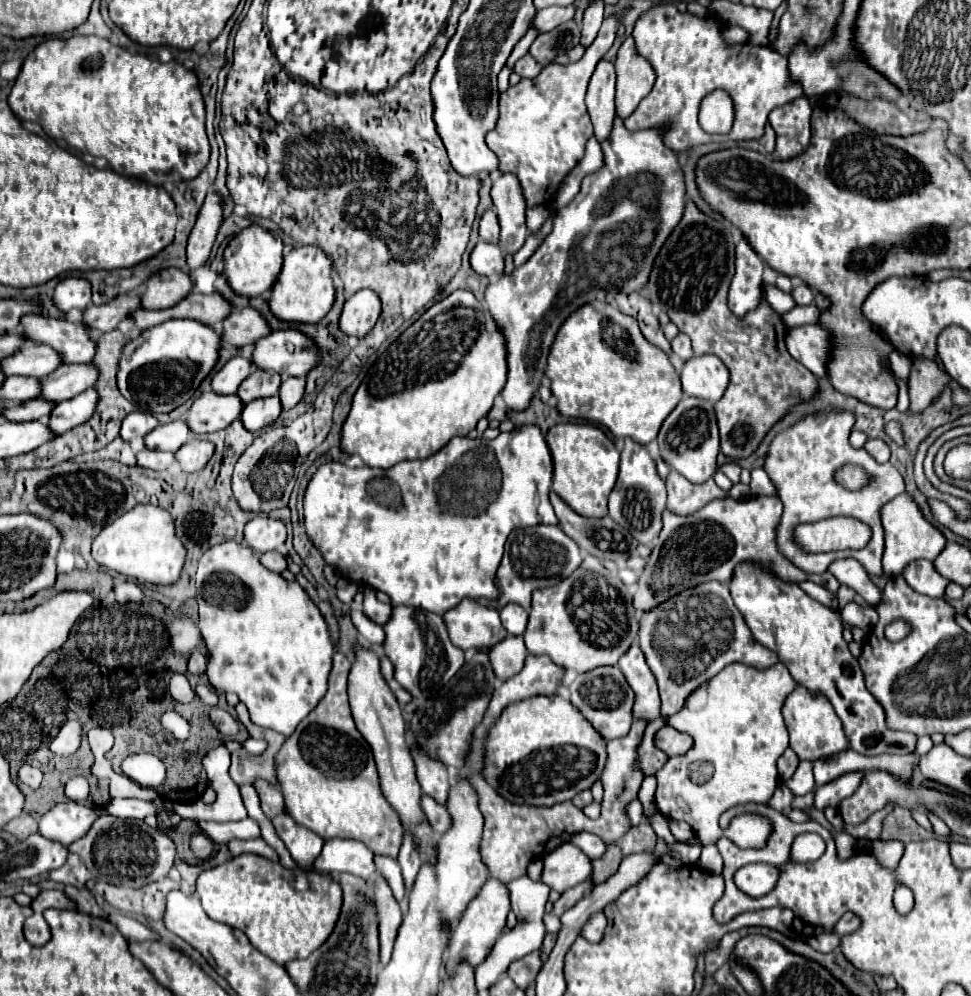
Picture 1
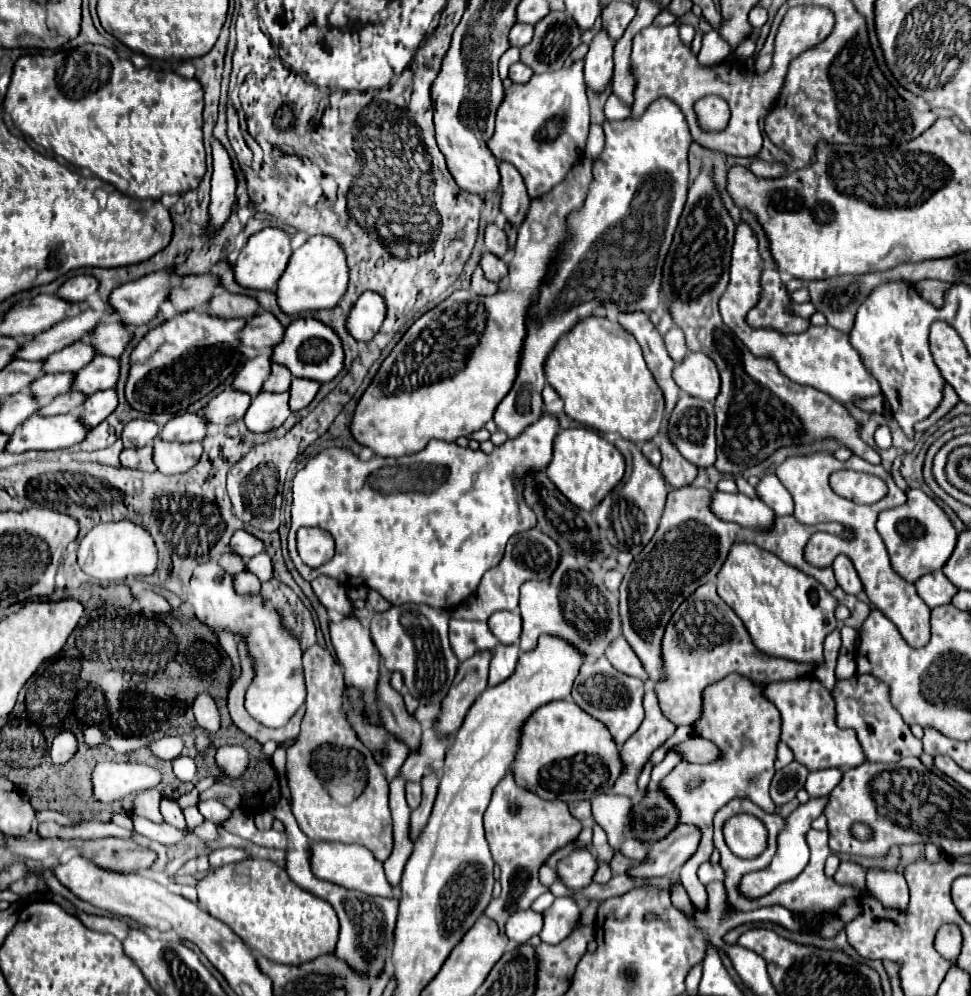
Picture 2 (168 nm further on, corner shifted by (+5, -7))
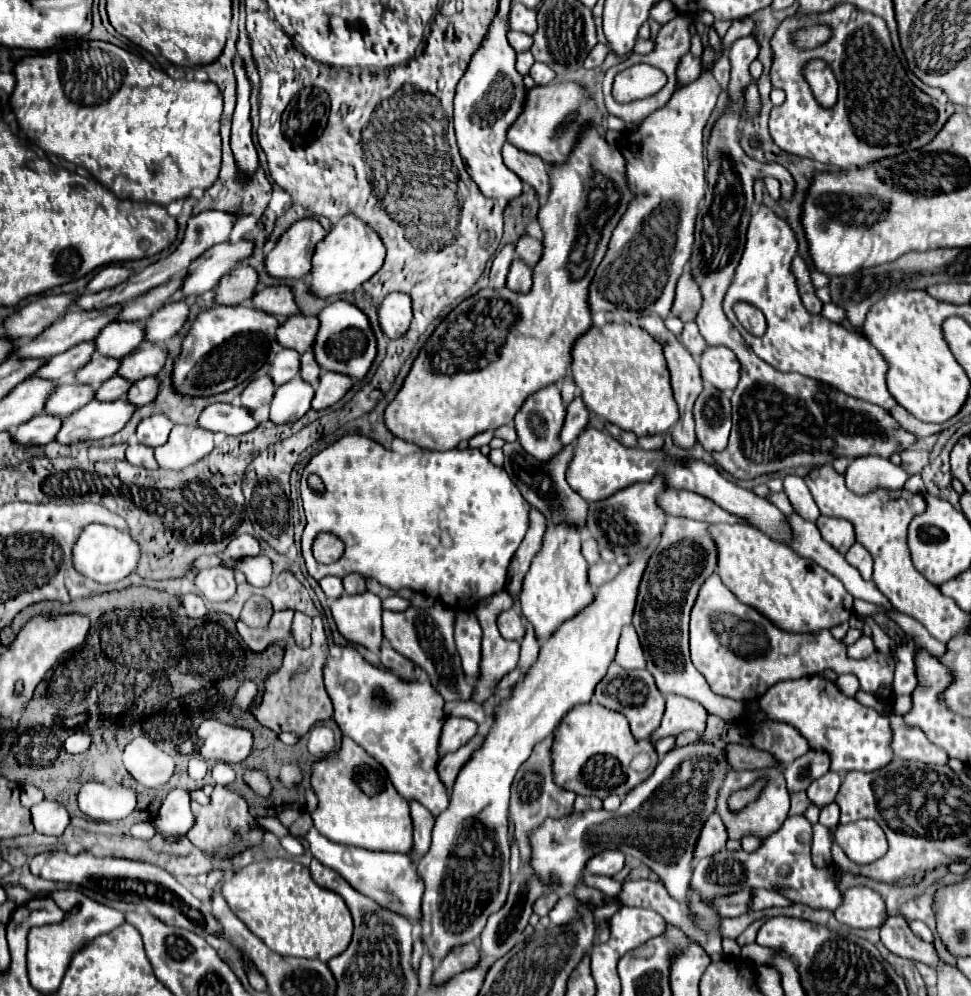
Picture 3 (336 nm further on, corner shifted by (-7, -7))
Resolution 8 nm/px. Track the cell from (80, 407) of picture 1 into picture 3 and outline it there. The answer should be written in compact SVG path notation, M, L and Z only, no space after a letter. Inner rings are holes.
M148 376L148 378L142 378L138 382L134 382L134 386L128 390L126 394L126 400L136 404L136 406L144 406L144 404L150 404L156 396L158 396L158 378L156 376Z

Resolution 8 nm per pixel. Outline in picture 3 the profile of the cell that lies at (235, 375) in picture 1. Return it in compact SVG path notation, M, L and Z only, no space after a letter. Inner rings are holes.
M282 348L282 350L276 354L274 362L272 362L272 372L270 372L270 376L272 376L272 380L274 380L274 386L276 386L276 378L284 378L284 382L280 382L280 386L282 386L282 384L290 382L292 378L296 378L298 374L300 374L300 354L298 354L296 350Z

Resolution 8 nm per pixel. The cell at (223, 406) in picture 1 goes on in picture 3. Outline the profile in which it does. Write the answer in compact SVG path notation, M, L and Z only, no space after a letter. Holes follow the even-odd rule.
M260 376L260 378L252 380L244 388L240 400L242 400L244 408L248 408L248 410L254 412L254 410L270 404L272 394L274 394L274 382L272 382L272 378L270 376Z

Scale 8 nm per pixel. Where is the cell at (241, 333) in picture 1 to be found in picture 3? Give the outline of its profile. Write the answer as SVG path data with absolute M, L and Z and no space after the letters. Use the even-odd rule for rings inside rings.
M296 314L288 318L280 326L280 330L276 330L276 338L282 346L304 354L304 350L312 350L312 342L316 338L318 328L320 328L320 320L316 316Z

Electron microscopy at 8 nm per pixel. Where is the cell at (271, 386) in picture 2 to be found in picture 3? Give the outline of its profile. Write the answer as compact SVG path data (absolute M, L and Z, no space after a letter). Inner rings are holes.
M308 350L306 354L302 354L302 370L300 370L300 378L304 378L306 382L310 382L312 386L316 386L318 378L320 378L320 364L316 362L312 350Z

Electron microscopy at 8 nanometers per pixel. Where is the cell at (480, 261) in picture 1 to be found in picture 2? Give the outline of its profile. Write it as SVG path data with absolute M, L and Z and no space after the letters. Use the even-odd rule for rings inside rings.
M484 252L482 258L480 258L480 268L484 270L484 276L492 282L500 282L504 276L508 276L508 266L502 258L490 254L490 252Z

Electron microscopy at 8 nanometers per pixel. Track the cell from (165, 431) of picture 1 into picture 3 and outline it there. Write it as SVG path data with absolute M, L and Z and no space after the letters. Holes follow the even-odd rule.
M218 402L208 406L200 414L198 426L212 432L226 432L232 436L240 436L240 434L252 432L258 426L258 420L254 420L252 412L244 410L244 406Z

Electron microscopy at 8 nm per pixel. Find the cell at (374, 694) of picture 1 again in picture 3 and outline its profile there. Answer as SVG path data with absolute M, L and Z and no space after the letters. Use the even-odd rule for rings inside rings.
M372 592L362 594L342 594L330 602L330 610L340 634L354 642L362 644L368 650L378 652L382 642L382 600Z

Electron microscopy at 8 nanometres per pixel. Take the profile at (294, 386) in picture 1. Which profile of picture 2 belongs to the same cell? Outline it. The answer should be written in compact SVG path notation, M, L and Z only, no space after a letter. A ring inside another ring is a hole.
M294 378L292 386L290 386L290 410L302 410L306 408L312 398L316 396L320 384L314 380L306 380L306 378Z

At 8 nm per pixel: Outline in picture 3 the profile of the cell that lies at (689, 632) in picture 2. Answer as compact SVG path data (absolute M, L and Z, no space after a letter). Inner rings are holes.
M716 574L704 580L692 608L690 654L696 670L706 678L712 692L736 700L758 700L776 682L798 680L804 674L820 674L826 668L832 668L836 674L854 674L864 692L876 694L880 686L892 684L896 666L894 656L886 656L882 652L874 652L864 660L850 660L846 656L846 646L828 630L820 630L816 638L776 630L776 626L772 626L772 622L768 622L768 618L764 618L758 610L738 602L738 598L720 582L720 576ZM734 626L740 626L740 638L732 634Z

